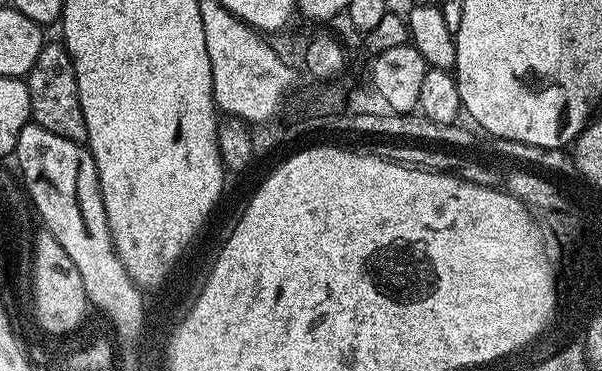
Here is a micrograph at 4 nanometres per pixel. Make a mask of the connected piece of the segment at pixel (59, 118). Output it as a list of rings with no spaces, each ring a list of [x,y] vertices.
[[[46,43],[45,49],[35,60],[35,66],[29,71],[27,83],[31,94],[32,123],[43,126],[43,130],[51,130],[51,134],[59,134],[59,138],[85,144],[87,122],[83,118],[83,106],[79,102],[79,86],[73,69],[73,57],[66,50],[64,43]]]

